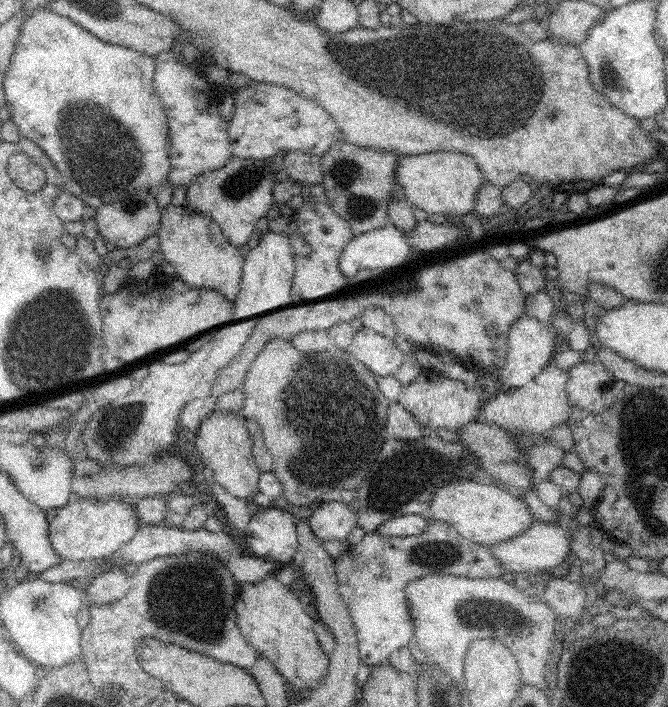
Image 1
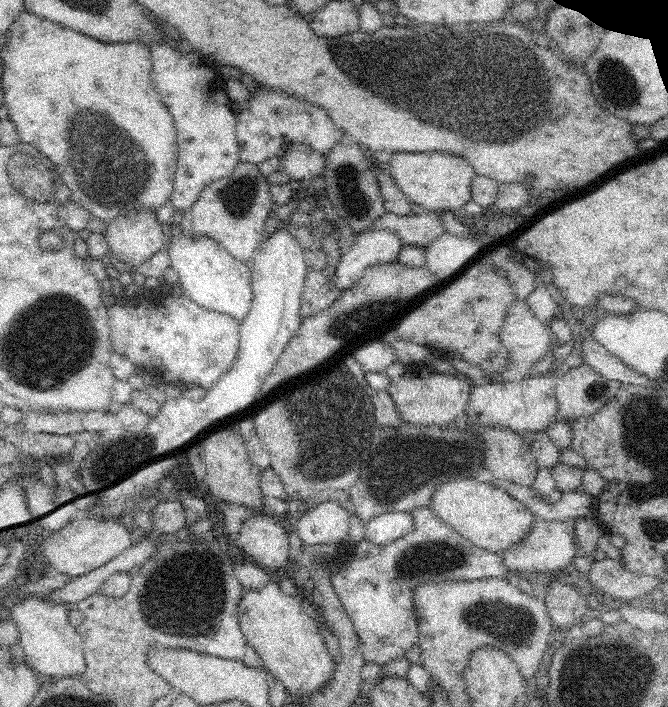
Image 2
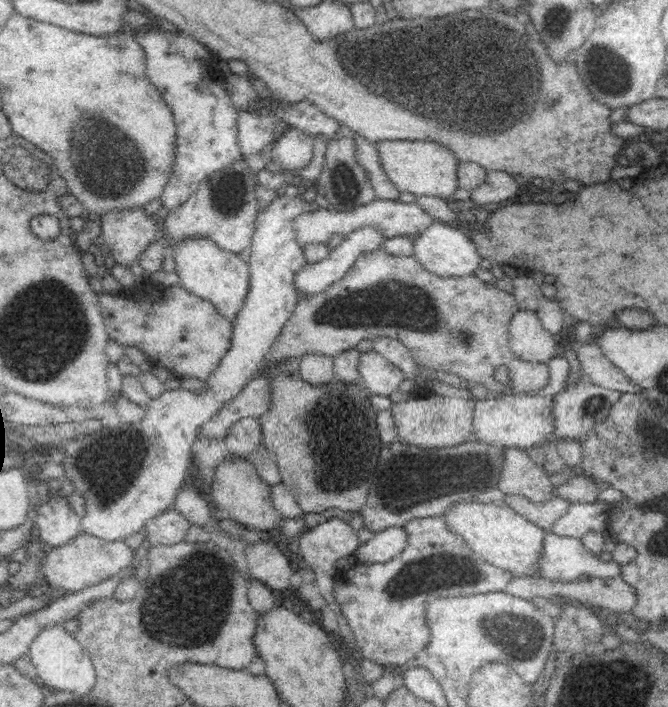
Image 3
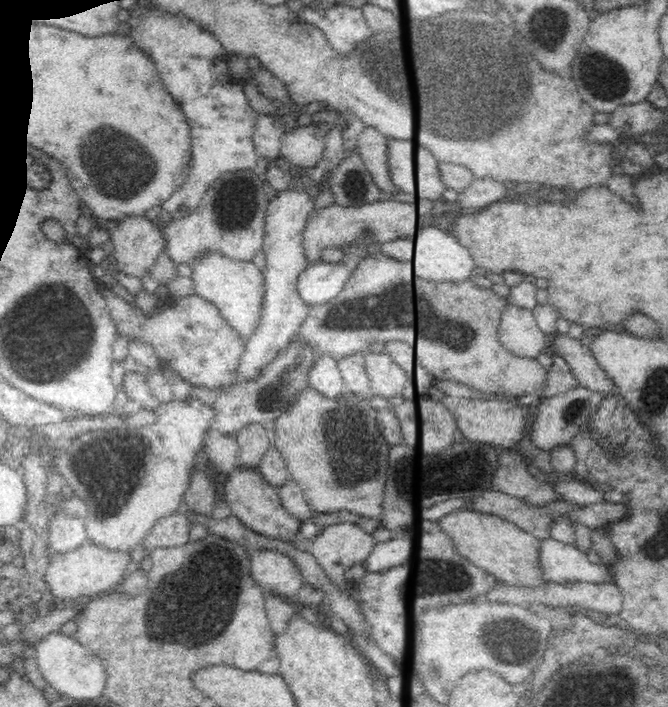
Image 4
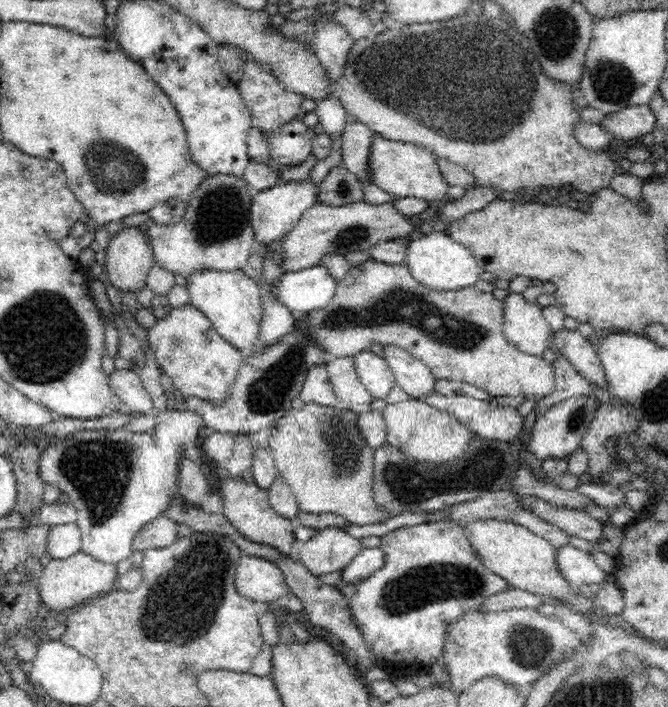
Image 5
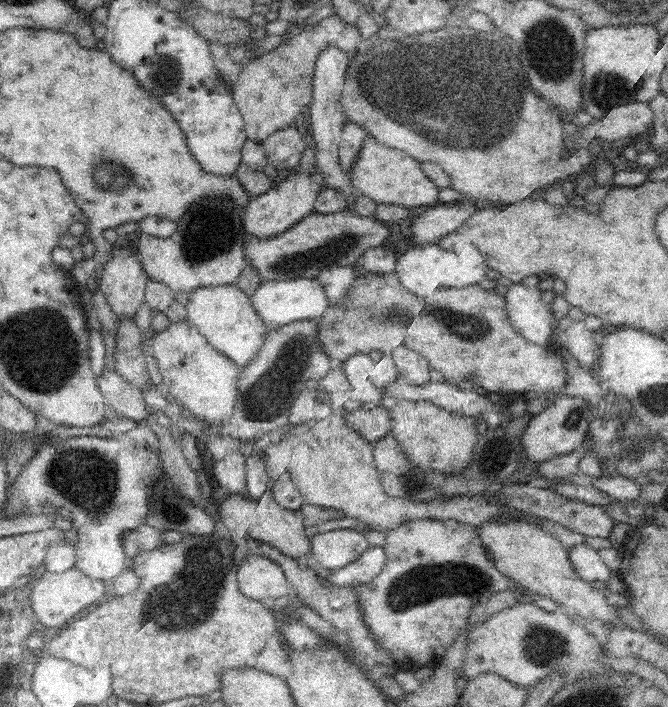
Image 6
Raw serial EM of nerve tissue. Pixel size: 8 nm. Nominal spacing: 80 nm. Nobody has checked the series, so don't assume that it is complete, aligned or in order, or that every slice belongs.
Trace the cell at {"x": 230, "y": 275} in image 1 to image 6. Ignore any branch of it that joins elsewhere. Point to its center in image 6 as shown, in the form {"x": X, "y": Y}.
{"x": 225, "y": 315}

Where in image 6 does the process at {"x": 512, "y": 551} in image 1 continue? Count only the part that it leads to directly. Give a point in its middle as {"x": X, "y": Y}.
{"x": 586, "y": 560}

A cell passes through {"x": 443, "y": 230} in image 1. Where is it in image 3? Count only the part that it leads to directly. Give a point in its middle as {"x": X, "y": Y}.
{"x": 393, "y": 219}

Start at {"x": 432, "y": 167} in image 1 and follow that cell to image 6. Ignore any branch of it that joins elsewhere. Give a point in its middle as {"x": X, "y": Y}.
{"x": 389, "y": 177}

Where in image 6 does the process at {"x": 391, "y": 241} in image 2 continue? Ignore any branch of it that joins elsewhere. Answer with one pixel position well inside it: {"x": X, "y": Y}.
{"x": 277, "y": 303}

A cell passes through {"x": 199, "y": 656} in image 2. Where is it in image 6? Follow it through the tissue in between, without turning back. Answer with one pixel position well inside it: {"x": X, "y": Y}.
{"x": 262, "y": 700}

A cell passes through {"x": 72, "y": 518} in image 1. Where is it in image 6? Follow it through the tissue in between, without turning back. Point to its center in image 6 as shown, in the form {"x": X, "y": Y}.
{"x": 56, "y": 598}

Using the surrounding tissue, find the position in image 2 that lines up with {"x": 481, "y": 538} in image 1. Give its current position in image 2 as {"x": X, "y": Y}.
{"x": 477, "y": 533}

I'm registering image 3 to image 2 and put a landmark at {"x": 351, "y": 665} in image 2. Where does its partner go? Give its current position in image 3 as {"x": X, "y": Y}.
{"x": 354, "y": 670}

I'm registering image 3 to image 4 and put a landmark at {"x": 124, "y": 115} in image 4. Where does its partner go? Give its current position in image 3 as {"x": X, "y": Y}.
{"x": 118, "y": 115}

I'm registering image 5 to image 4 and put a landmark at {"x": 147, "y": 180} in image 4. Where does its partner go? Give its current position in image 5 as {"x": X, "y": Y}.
{"x": 139, "y": 180}

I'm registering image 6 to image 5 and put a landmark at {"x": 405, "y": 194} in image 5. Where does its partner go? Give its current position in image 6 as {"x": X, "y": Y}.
{"x": 399, "y": 201}

